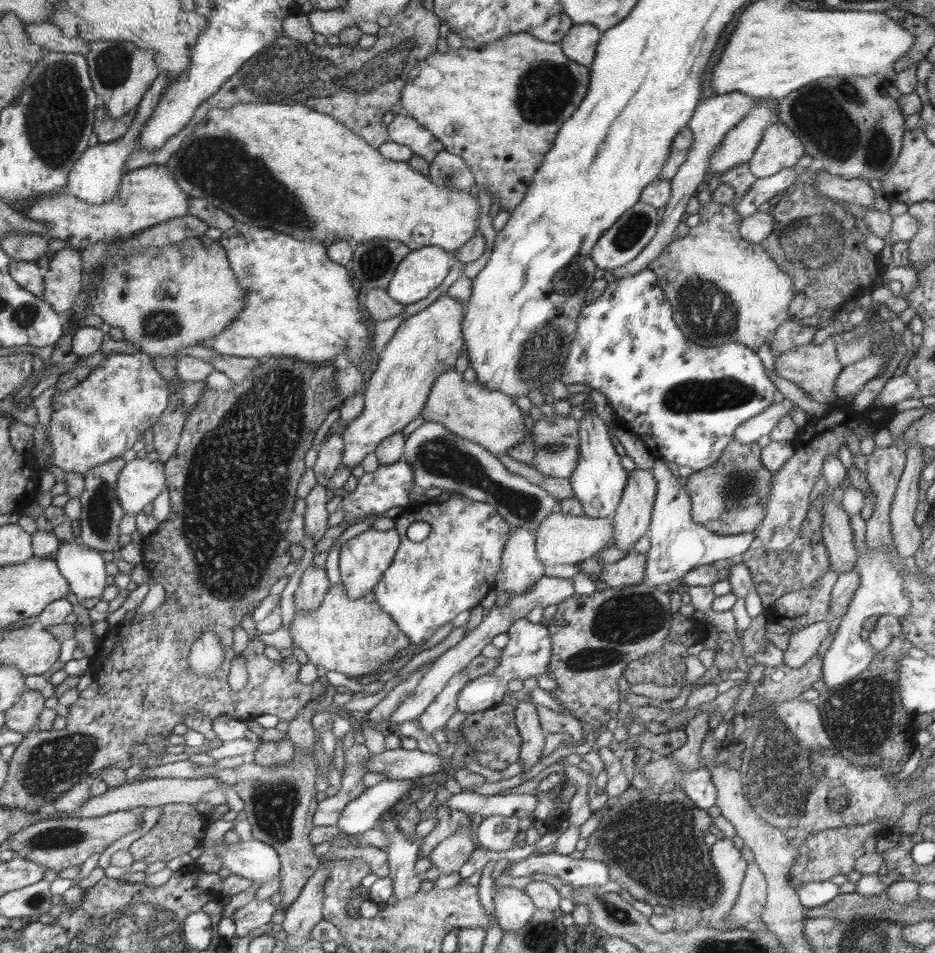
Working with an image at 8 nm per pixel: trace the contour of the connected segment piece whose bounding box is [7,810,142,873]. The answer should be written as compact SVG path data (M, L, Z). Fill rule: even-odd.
M124 810L124 812L114 812L97 818L44 820L24 828L20 833L14 835L9 840L7 847L11 848L15 855L32 862L36 861L36 864L44 865L59 873L70 866L81 866L92 854L101 854L118 839L140 829L137 825L139 816L142 817L142 814Z

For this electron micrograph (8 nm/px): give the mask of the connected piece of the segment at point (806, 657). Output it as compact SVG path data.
M820 621L810 627L799 629L792 634L788 648L783 654L783 664L792 668L800 668L806 664L822 646L822 640L829 635L830 623Z

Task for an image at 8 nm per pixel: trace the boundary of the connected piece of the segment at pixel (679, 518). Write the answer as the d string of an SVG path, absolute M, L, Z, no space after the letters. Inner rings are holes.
M656 458L650 470L659 481L659 495L656 496L655 512L651 515L648 538L650 549L646 554L646 574L644 583L657 588L670 588L694 571L696 567L728 560L738 554L743 555L755 542L755 531L746 534L720 536L696 523L691 516L691 496L678 482L678 476L670 472L666 462Z

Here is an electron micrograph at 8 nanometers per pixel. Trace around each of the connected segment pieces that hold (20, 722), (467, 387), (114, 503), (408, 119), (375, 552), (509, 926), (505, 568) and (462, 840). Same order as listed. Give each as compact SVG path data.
M26 687L18 705L5 713L8 721L6 726L24 736L38 730L38 718L46 700L47 697L40 692Z
M455 366L440 375L422 415L425 421L443 424L448 431L466 440L476 441L481 447L488 449L488 452L498 456L506 454L506 451L519 446L526 439L522 434L522 412L512 402L512 398L498 389L488 389L478 381L464 381L462 373L457 372Z
M116 457L110 462L94 467L85 476L85 490L80 494L81 517L76 524L76 532L80 542L97 551L114 552L121 550L120 529L118 524L124 516L123 506L116 493L117 481L127 462Z
M400 111L387 124L390 140L410 147L414 155L421 156L426 162L432 162L435 156L446 149L429 129L424 128L415 117Z
M371 527L341 546L339 569L348 597L362 599L364 595L373 594L380 579L383 578L384 571L394 562L401 542L402 537L394 527L386 531Z
M502 886L493 889L495 916L503 931L516 931L536 913L536 906L524 890Z
M512 526L511 538L505 542L500 568L496 574L496 590L524 593L542 575L545 564L536 556L535 532Z
M470 827L466 832L456 832L455 835L444 840L439 847L430 852L431 864L440 868L444 874L458 872L460 867L468 861L475 848L476 842L472 831L474 831L474 827Z

